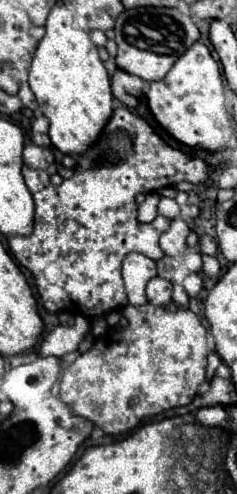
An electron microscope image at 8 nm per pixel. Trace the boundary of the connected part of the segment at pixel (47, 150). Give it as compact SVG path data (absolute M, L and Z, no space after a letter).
M27 143L25 151L23 151L23 161L25 161L27 167L45 169L51 163L51 153L53 153L51 147L41 147L41 145L35 145L35 143Z

